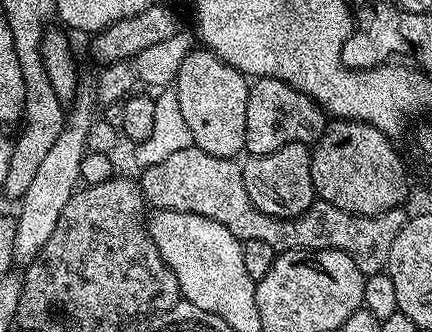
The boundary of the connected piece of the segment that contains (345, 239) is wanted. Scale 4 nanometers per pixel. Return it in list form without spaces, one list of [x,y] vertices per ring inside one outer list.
[[[196,147],[175,151],[175,155],[163,159],[163,163],[144,166],[140,172],[141,194],[154,210],[203,215],[215,219],[215,223],[223,223],[241,242],[259,239],[283,253],[300,249],[343,251],[355,259],[359,271],[366,275],[380,273],[388,266],[391,243],[395,243],[395,235],[403,231],[407,220],[406,210],[401,207],[377,217],[360,217],[320,199],[314,200],[311,208],[298,217],[272,217],[251,203],[251,195],[247,195],[247,187],[243,187],[241,165],[236,160],[207,155],[207,151]]]

